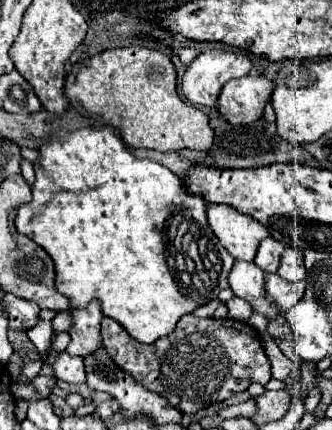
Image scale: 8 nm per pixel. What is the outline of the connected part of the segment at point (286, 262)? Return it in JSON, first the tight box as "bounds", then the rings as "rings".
{"bounds":[277,246,305,282],"rings":[[[285,246],[285,254],[283,254],[277,274],[285,278],[287,282],[301,282],[305,278],[305,262],[303,262],[301,250]]]}

